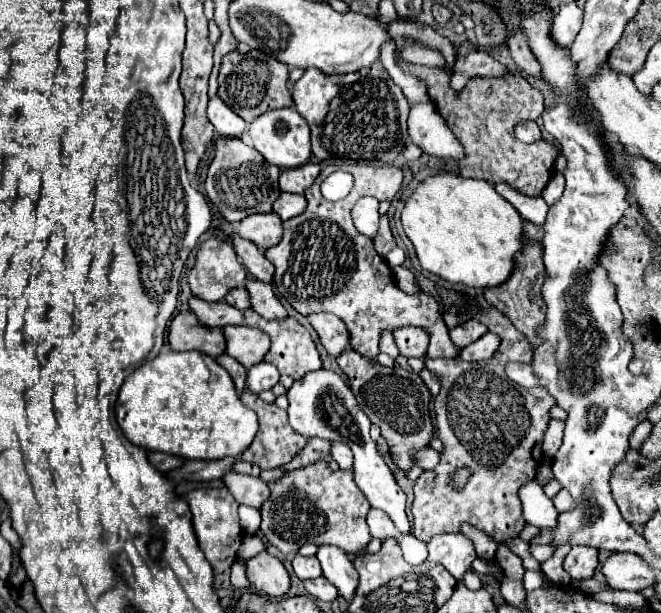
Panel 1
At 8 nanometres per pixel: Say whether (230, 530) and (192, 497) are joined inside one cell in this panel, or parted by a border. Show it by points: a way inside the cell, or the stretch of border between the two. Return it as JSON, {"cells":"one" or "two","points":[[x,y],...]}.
{"cells":"one","points":[[221,527]]}

